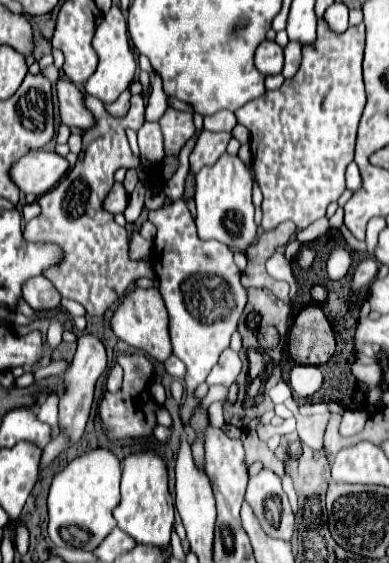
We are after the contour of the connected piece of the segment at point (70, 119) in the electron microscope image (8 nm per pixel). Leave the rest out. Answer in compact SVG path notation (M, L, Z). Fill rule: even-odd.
M60 78L56 82L56 96L58 96L58 104L60 104L60 118L66 126L74 126L74 128L88 128L88 124L92 124L92 116L88 116L88 110L84 108L84 104L80 104L80 96L82 92L66 78Z

